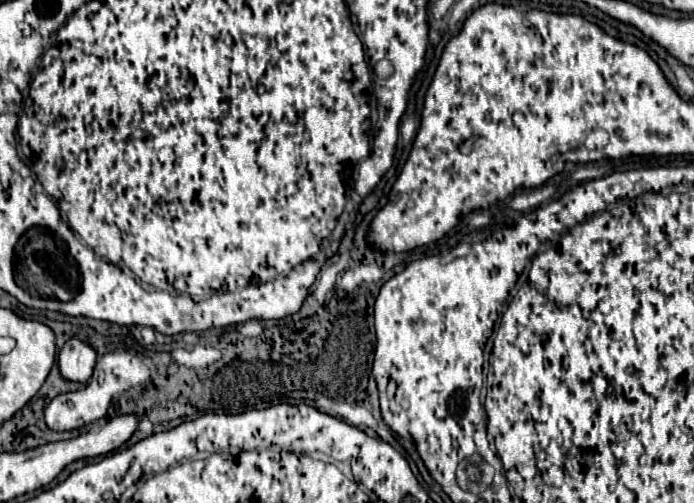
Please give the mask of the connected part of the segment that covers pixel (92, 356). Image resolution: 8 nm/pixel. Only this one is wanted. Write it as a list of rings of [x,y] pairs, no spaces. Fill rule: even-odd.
[[[70,339],[58,353],[58,367],[64,379],[86,383],[92,375],[96,363],[96,353],[90,345],[84,345],[78,339]]]

